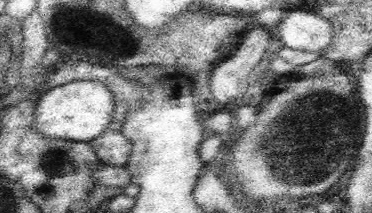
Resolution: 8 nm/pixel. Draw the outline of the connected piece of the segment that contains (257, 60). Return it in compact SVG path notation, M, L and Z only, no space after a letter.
M254 24L250 27L245 37L239 42L239 47L229 55L229 57L222 61L211 73L210 73L210 98L217 103L229 103L237 97L245 97L245 99L255 99L255 97L263 97L265 91L263 89L253 89L249 86L249 75L258 69L258 66L262 64L270 55L267 55L268 46L272 43L272 34L275 29L267 29L261 27L261 25Z

